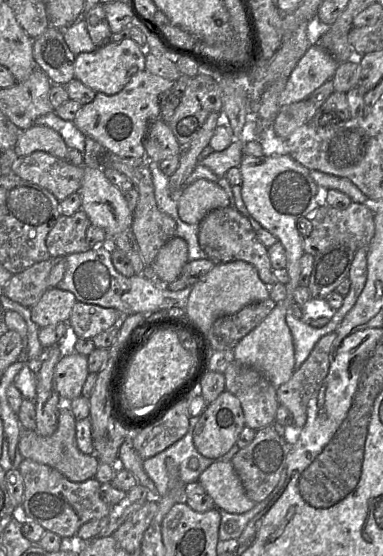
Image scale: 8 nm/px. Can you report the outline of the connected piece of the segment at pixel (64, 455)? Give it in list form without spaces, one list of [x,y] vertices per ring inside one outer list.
[[[62,402],[56,431],[51,436],[41,436],[35,430],[22,431],[18,441],[18,451],[24,459],[48,465],[72,482],[84,482],[94,478],[100,461],[95,455],[85,454],[77,447],[76,422],[77,420],[69,408],[69,403]]]

